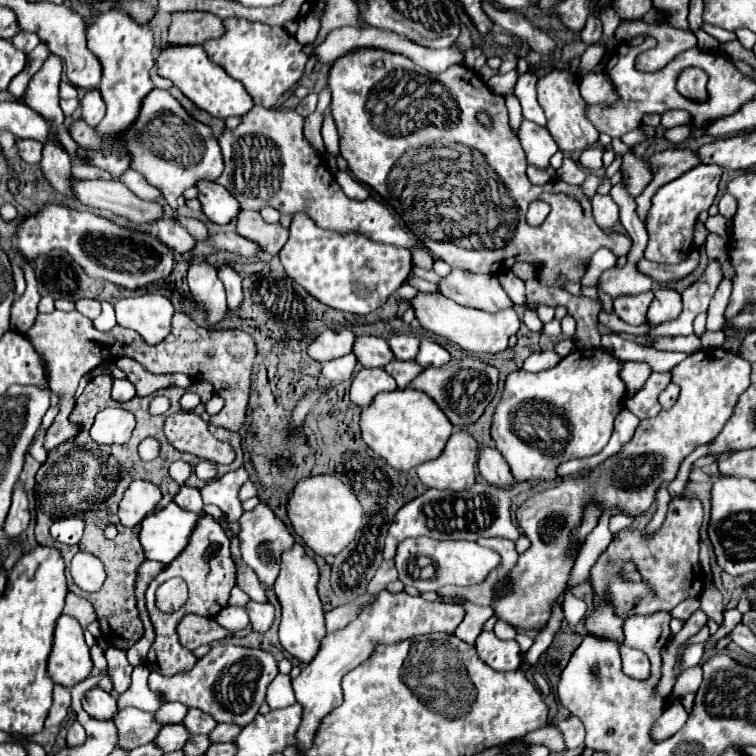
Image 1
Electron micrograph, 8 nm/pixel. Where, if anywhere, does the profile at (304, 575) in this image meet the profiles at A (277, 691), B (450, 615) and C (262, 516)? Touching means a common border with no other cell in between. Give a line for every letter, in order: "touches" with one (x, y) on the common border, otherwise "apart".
A: apart
B: touches (316, 651)
C: touches (280, 561)

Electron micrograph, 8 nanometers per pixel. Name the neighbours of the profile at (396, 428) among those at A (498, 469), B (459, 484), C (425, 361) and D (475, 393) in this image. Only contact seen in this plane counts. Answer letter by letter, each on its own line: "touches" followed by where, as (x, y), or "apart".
A: apart
B: touches (440, 453)
C: apart
D: touches (436, 404)

